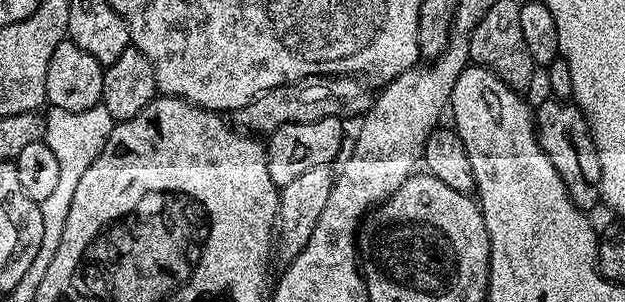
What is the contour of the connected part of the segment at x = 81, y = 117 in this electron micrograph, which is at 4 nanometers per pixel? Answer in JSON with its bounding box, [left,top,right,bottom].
[25,104,114,283]

